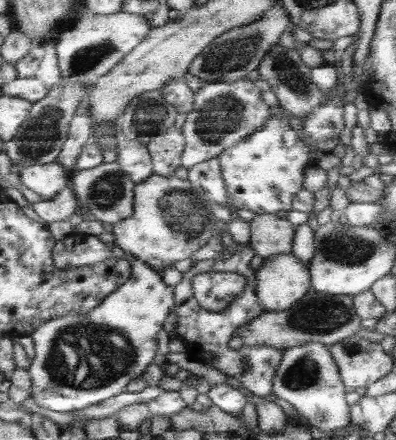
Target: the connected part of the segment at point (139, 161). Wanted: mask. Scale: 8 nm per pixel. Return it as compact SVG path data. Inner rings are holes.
M119 134L116 150L116 161L121 165L123 172L128 174L136 184L143 182L155 173L148 145L144 145L139 139L129 140Z

